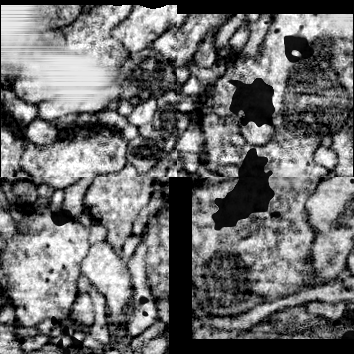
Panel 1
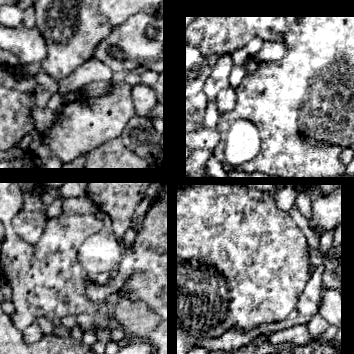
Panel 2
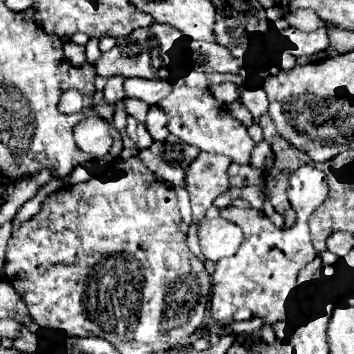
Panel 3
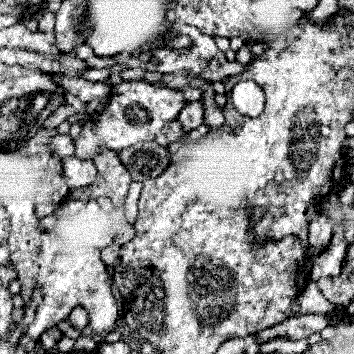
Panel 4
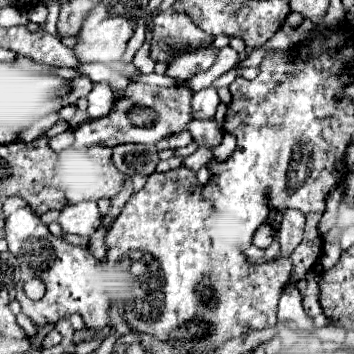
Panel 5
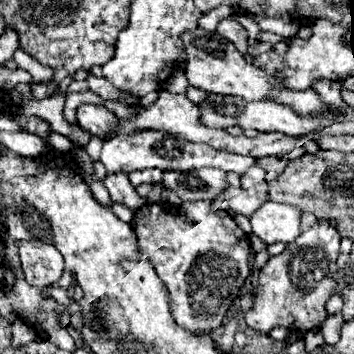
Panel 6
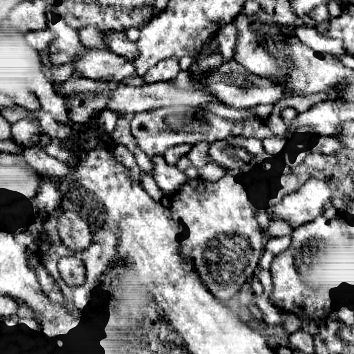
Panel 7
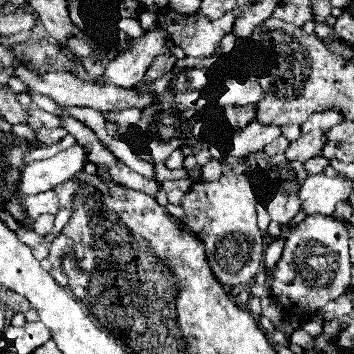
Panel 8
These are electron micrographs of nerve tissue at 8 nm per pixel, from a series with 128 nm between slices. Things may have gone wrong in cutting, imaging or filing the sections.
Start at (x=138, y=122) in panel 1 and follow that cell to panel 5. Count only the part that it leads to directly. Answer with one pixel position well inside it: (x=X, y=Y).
(x=178, y=140)

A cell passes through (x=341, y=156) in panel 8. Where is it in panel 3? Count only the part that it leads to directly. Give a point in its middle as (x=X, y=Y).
(x=262, y=158)

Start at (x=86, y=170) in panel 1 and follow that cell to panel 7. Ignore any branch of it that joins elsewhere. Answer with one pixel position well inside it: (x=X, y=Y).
(x=154, y=131)

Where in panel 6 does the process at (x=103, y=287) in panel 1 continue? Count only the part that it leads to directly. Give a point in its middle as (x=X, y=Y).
(x=273, y=223)

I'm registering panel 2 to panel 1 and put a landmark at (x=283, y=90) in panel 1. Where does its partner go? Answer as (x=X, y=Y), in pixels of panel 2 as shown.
(x=307, y=88)

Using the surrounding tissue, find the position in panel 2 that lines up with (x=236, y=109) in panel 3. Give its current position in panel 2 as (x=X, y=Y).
(x=71, y=101)

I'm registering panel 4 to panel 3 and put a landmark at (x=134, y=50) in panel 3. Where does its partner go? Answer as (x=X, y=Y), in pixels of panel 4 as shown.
(x=186, y=49)

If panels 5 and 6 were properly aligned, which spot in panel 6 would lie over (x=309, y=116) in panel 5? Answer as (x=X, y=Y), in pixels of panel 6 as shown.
(x=9, y=152)

